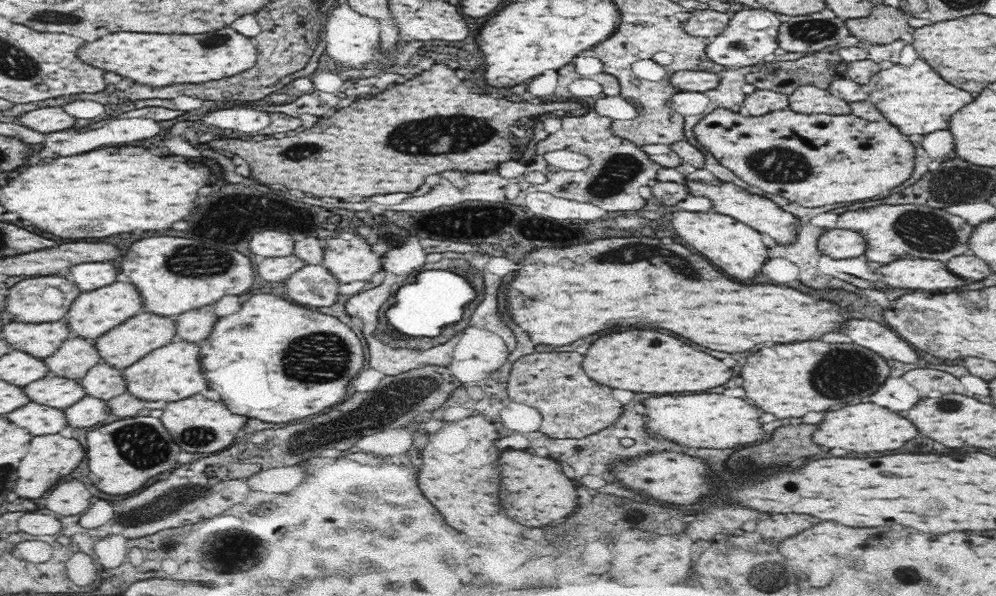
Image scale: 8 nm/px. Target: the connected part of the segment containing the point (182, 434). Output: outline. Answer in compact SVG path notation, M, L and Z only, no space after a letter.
M200 394L166 403L160 419L181 451L204 452L204 454L212 454L230 446L230 442L236 438L234 437L236 432L243 428L248 420L245 415L234 414L221 400L212 401Z

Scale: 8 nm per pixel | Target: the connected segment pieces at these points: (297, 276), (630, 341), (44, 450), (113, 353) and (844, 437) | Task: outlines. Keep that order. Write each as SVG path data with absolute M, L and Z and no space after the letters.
M304 265L284 283L290 302L300 306L322 308L332 306L338 298L338 279L322 265Z
M628 330L598 338L583 358L582 368L588 378L602 386L648 392L648 394L674 394L674 392L706 392L726 384L734 372L716 360L678 338L654 330Z
M59 433L34 436L28 454L20 461L17 481L13 484L12 491L21 499L40 498L60 483L66 474L72 474L78 464L84 460L84 455L84 448L73 437L62 437Z
M143 311L130 317L126 322L119 324L106 335L99 337L93 343L102 357L102 362L109 363L110 366L128 368L138 359L144 358L157 348L167 345L176 335L177 323L174 317L160 314L152 314Z
M864 402L858 406L844 406L842 410L828 412L822 420L820 428L814 432L814 442L828 448L844 448L848 452L886 452L886 450L898 450L902 444L918 436L918 428L902 418L896 412L890 412L886 408L880 408L872 402Z

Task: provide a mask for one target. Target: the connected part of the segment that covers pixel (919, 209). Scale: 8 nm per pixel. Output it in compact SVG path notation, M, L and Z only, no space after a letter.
M882 204L854 212L839 212L836 226L862 234L867 244L865 255L877 266L902 258L927 258L947 263L954 256L968 252L969 236L974 230L961 216L917 204Z

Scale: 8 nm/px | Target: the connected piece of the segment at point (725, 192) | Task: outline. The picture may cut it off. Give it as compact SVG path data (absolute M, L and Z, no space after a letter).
M685 179L683 182L685 182L689 193L698 197L708 197L711 200L714 212L728 214L732 218L738 219L738 222L746 223L759 233L768 234L768 236L774 238L777 244L792 244L796 240L800 219L780 208L769 198L752 194L731 182L721 182L719 179L718 183L706 183L701 182L701 180L688 179Z

